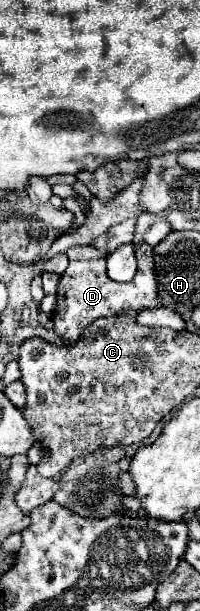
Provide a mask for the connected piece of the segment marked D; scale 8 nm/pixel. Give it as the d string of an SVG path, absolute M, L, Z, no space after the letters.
M139 243L135 248L135 256L139 269L133 281L129 283L115 283L107 277L105 271L105 251L99 251L95 247L71 247L67 251L69 267L61 275L59 287L57 287L57 305L53 311L53 323L55 333L65 345L75 343L83 329L89 327L99 317L117 315L121 311L145 311L159 307L159 291L157 291L157 277L155 277L155 261L153 261L153 247L147 243Z

